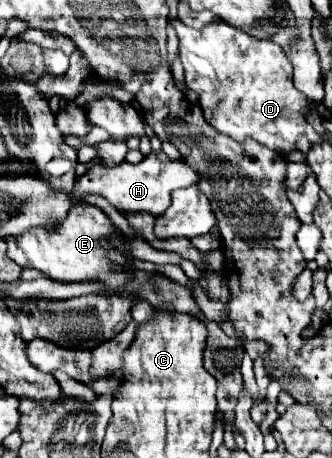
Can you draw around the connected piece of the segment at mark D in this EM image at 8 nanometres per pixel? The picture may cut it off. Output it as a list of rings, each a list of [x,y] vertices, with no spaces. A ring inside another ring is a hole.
[[[178,19],[172,25],[180,39],[186,85],[198,93],[206,121],[240,143],[256,139],[278,153],[296,151],[300,133],[312,131],[306,119],[310,101],[294,87],[292,65],[284,51],[270,41],[256,41],[228,23],[210,23],[200,31],[182,25]]]

